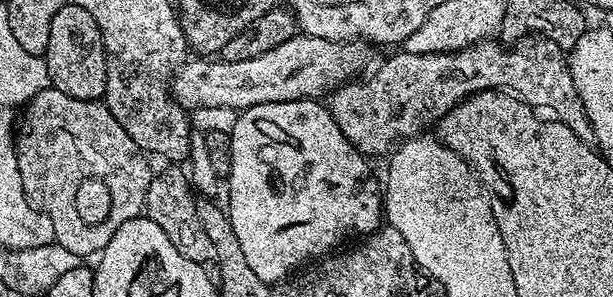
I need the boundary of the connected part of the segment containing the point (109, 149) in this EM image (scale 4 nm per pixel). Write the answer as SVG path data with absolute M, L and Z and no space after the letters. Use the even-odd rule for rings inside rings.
M51 87L43 89L41 93L34 95L34 99L30 99L27 105L23 106L22 120L19 122L16 133L16 150L18 151L18 171L22 174L22 191L26 191L26 199L38 211L46 214L50 223L54 223L55 242L66 247L81 259L88 259L87 257L91 253L92 256L99 254L100 250L106 247L106 243L110 243L110 239L114 239L114 231L118 231L118 227L122 227L122 223L144 213L144 200L154 176L154 169L148 166L149 158L136 146L134 139L130 139L130 135L126 135L126 131L122 131L122 123L118 123L118 119L114 119L114 115L110 115L110 111L100 101L75 100L57 89ZM102 187L108 187L108 191L110 191L112 207L106 213L102 213L102 205L100 205L102 203Z

